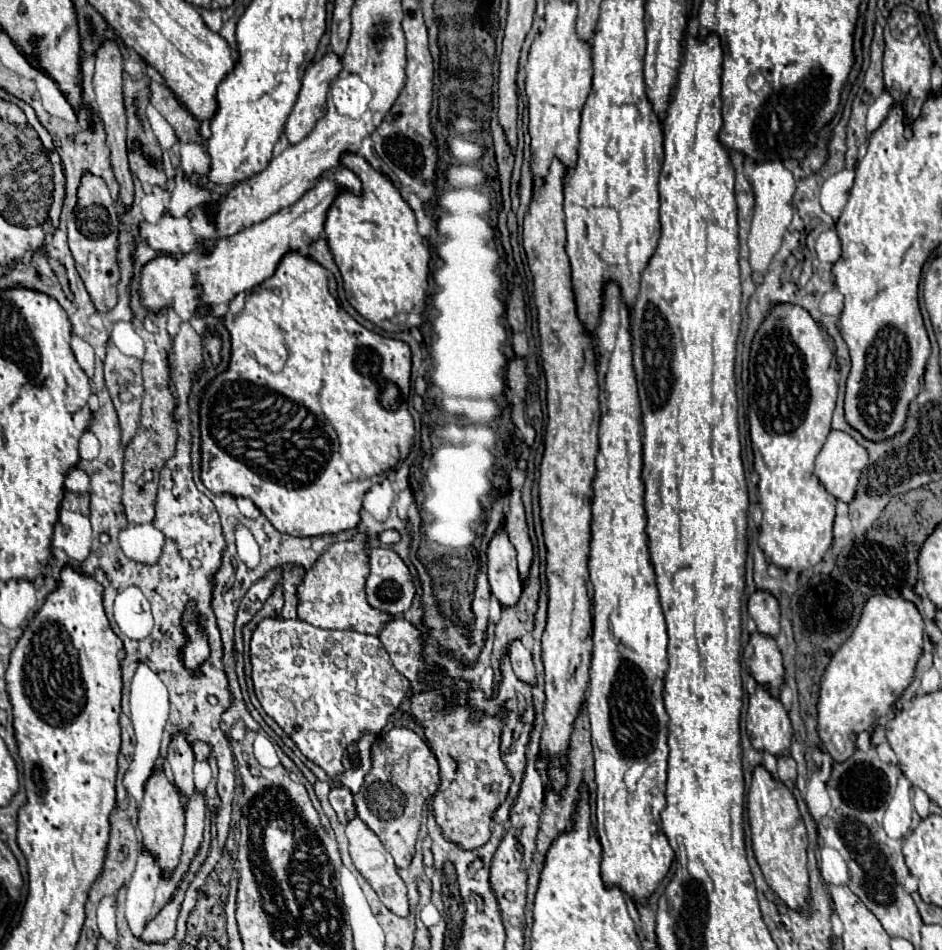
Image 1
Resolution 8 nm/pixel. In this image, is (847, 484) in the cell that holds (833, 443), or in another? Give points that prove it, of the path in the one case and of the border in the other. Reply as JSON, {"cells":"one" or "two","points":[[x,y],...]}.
{"cells":"one","points":[[843,464]]}

